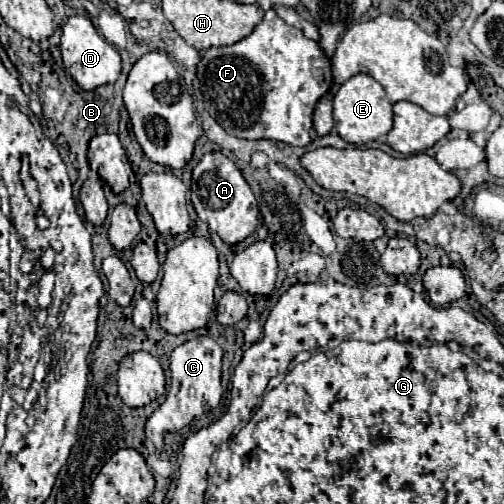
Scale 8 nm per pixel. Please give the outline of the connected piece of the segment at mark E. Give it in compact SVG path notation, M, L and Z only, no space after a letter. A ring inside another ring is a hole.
M356 74L334 94L334 126L342 140L362 146L384 138L392 128L392 104L384 88L368 74Z

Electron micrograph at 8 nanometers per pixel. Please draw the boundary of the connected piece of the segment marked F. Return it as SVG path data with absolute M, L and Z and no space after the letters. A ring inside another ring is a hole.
M268 10L254 32L244 40L224 48L208 48L196 70L206 110L228 134L244 140L278 140L290 146L308 146L312 142L314 106L334 82L332 62L322 48L308 40L302 30L288 26L274 10Z

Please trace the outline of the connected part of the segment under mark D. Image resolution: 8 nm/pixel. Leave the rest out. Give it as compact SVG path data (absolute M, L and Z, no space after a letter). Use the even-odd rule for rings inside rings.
M70 16L68 22L62 26L62 40L60 40L62 60L66 72L76 80L82 90L94 90L102 84L116 82L120 76L120 54L118 50L98 34L96 26L88 16Z

